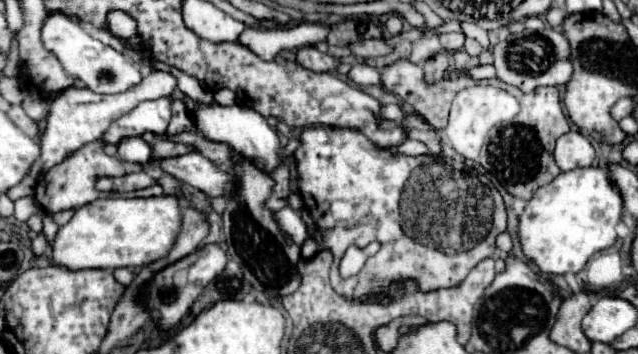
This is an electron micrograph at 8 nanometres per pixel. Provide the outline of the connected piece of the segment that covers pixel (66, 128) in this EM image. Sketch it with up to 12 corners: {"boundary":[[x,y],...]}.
{"boundary":[[145,70],[121,94],[67,88],[49,104],[41,178],[69,152],[99,140],[139,102],[169,98],[171,72]]}

